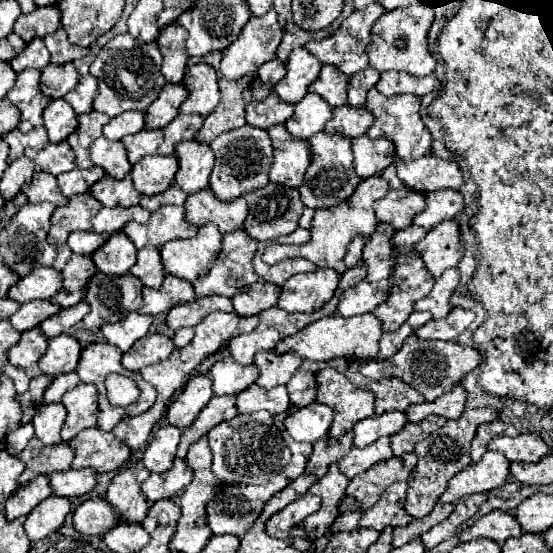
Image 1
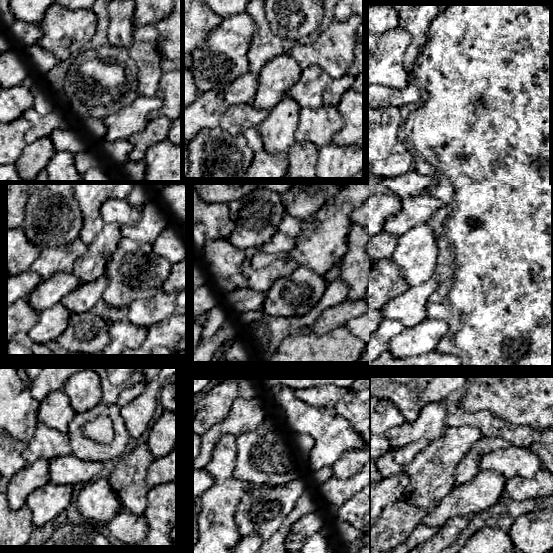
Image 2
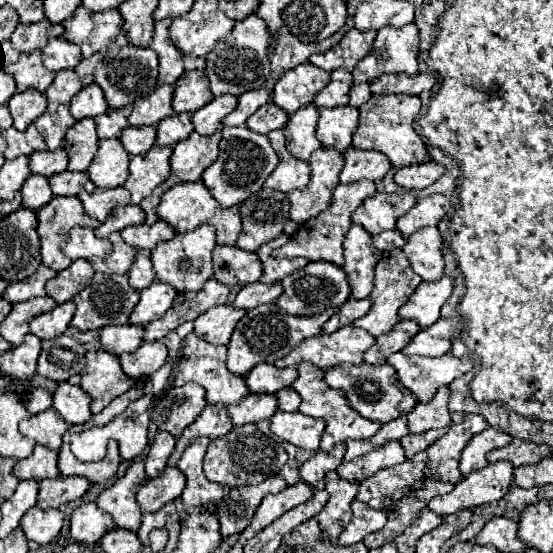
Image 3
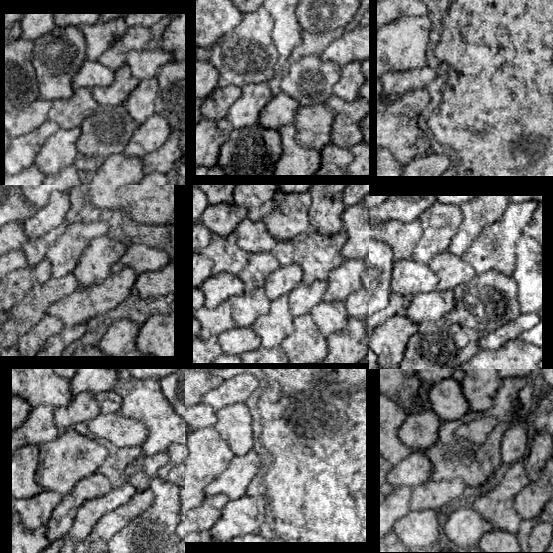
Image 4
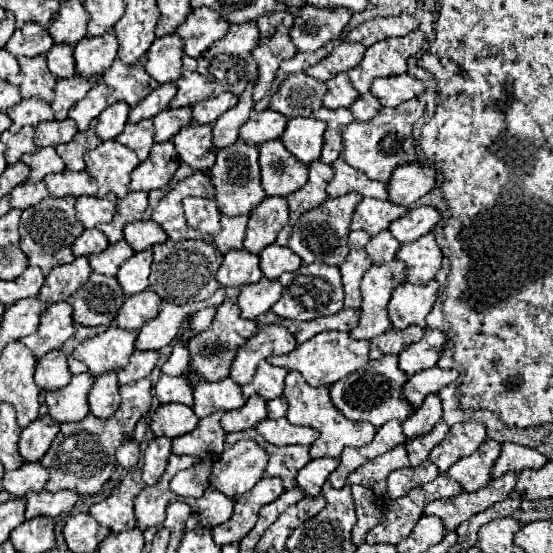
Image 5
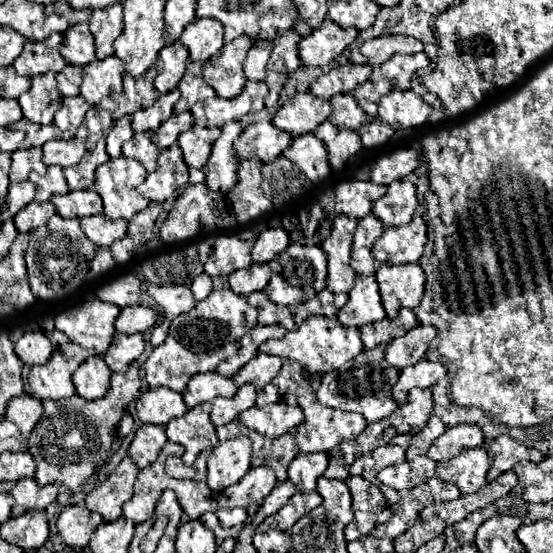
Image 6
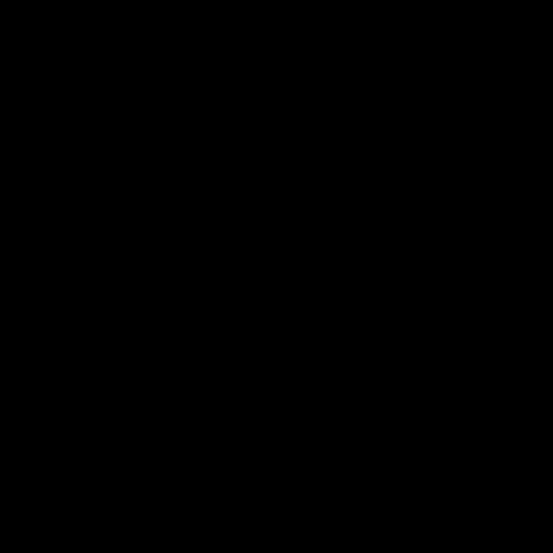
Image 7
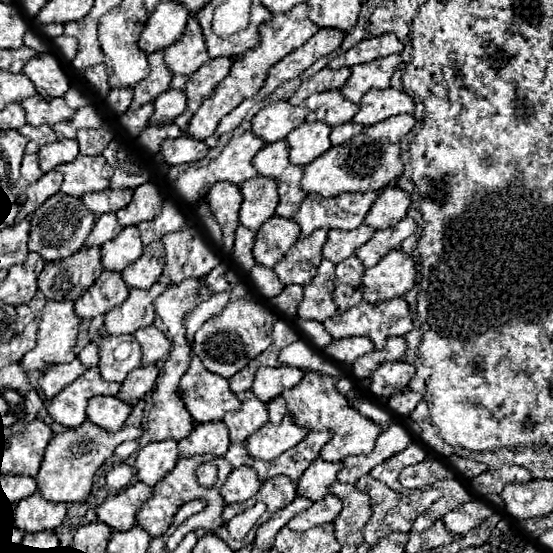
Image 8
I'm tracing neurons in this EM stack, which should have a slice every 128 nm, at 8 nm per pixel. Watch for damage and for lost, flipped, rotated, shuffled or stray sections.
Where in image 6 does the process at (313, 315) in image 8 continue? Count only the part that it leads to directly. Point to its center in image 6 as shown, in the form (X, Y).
(341, 279)

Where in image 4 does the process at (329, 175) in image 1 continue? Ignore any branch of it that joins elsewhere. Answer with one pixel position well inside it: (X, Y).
(489, 207)

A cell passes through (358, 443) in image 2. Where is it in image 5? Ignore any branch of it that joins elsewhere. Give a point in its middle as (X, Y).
(312, 407)

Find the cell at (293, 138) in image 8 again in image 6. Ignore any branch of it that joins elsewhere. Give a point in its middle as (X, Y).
(340, 144)

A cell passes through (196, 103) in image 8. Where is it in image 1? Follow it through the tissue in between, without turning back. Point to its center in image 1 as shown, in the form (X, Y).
(260, 37)

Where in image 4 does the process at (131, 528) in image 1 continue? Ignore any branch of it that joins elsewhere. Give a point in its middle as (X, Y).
(499, 547)

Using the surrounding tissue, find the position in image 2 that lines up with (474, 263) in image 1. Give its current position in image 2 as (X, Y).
(460, 265)

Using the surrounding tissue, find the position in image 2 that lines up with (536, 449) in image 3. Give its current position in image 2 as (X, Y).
(529, 463)

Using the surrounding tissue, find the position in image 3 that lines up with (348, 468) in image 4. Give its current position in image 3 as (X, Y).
(536, 295)

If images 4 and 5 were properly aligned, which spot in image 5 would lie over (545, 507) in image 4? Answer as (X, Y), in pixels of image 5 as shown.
(166, 508)

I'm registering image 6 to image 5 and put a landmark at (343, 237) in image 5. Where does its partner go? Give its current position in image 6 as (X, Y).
(330, 212)

